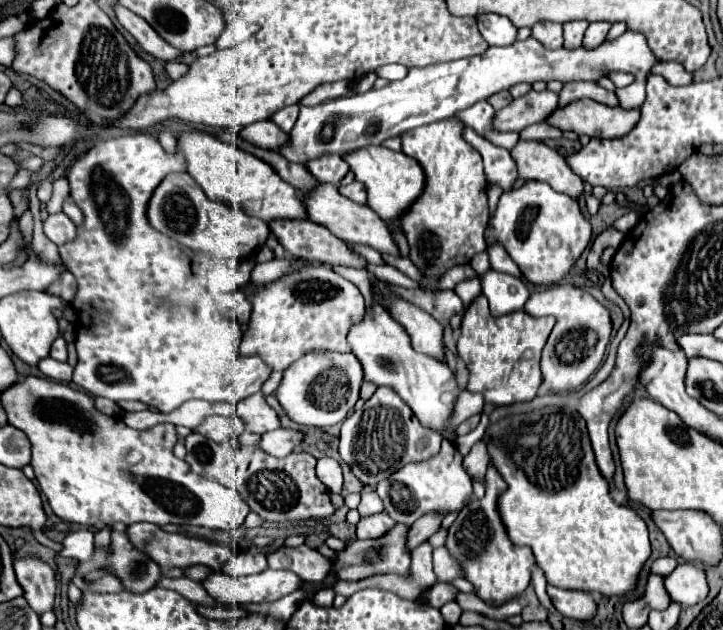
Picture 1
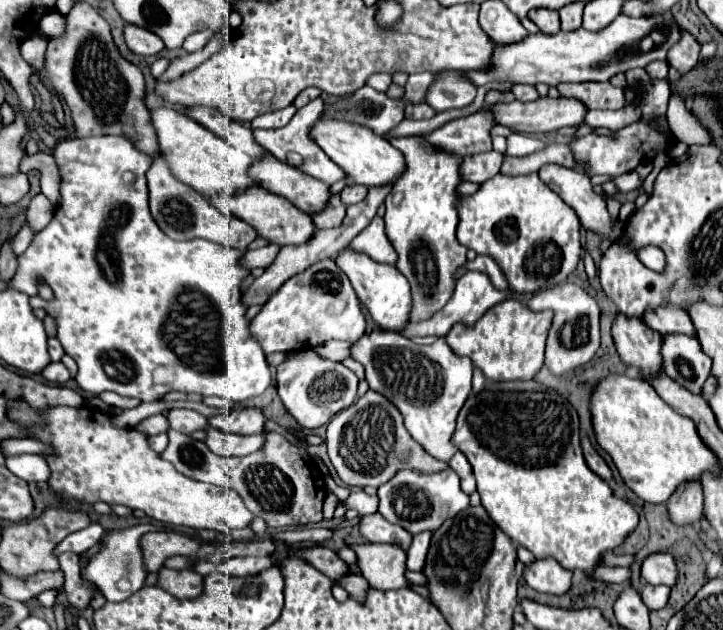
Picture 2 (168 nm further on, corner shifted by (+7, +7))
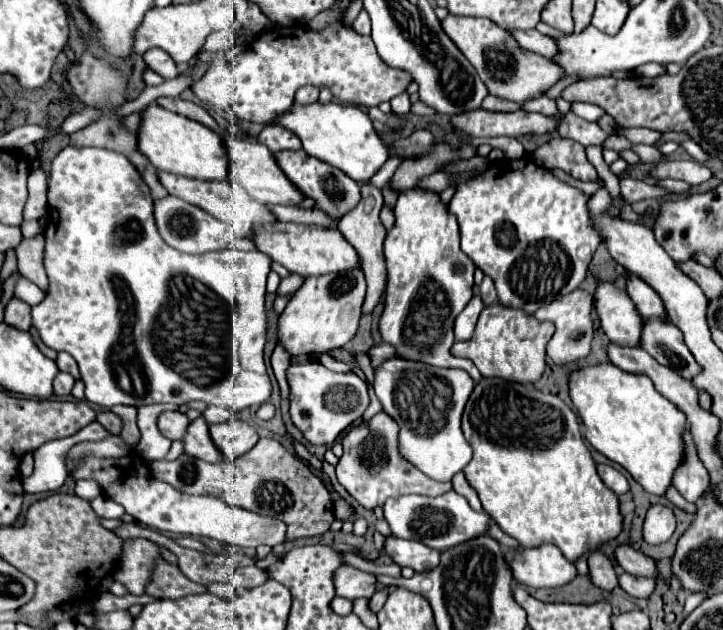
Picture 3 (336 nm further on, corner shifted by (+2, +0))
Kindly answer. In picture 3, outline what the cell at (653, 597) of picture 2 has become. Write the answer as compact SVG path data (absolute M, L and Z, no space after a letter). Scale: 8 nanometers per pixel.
M617 568L617 576L619 576L619 586L635 598L649 598L649 594L655 588L655 582L651 578L645 576L633 576L627 572L621 572L621 568Z

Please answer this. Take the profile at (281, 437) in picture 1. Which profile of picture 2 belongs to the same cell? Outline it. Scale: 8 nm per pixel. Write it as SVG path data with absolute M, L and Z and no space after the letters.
M206 427L206 445L222 455L222 457L234 457L234 455L250 455L256 453L256 449L264 447L264 437L266 431L262 433L254 433L252 437L240 437L240 435L228 435L228 433L220 433L212 427Z

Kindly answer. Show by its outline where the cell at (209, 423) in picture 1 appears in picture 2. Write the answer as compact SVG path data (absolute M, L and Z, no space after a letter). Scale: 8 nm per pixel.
M172 409L168 413L168 421L170 429L176 429L180 433L194 433L198 429L208 427L208 419L192 409Z

